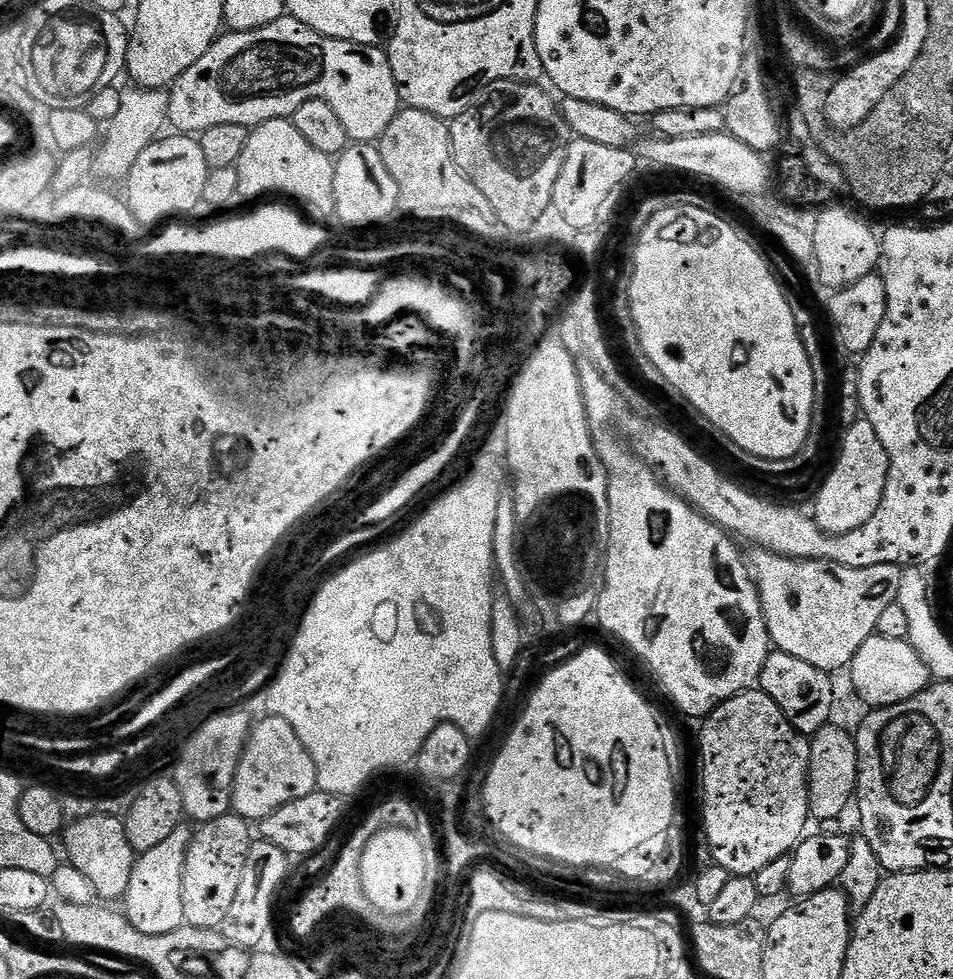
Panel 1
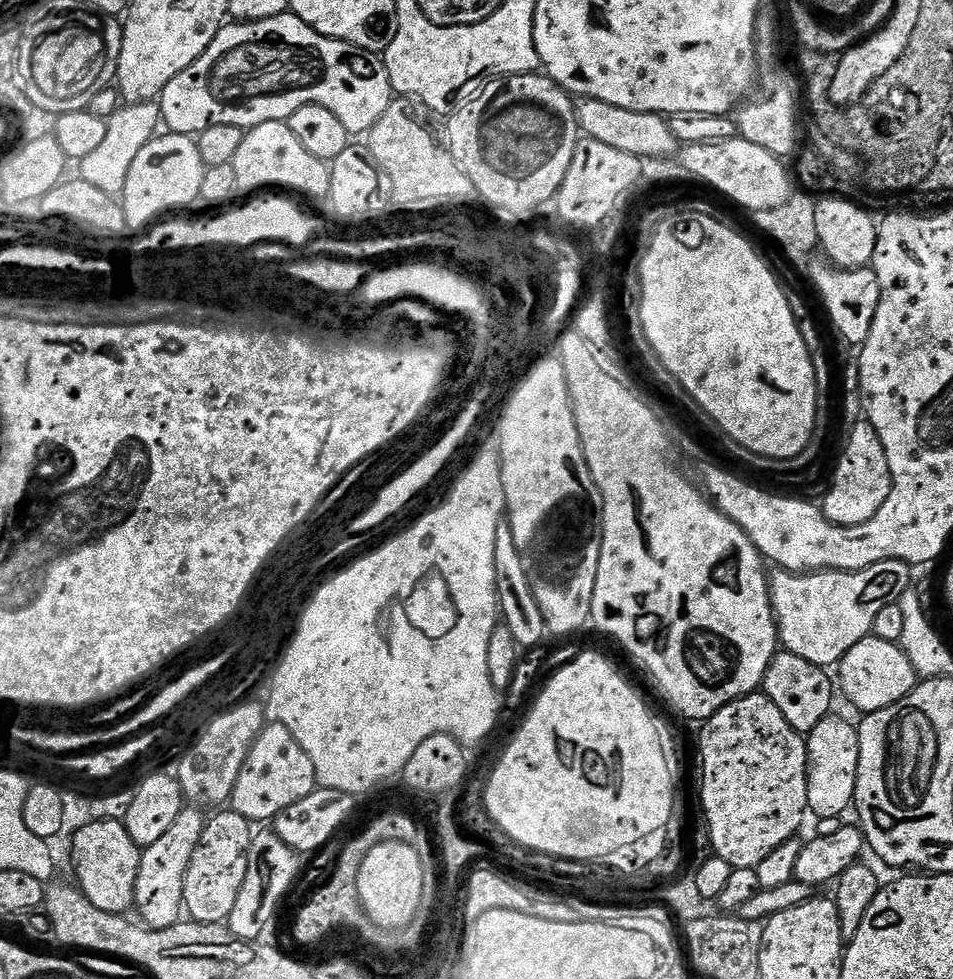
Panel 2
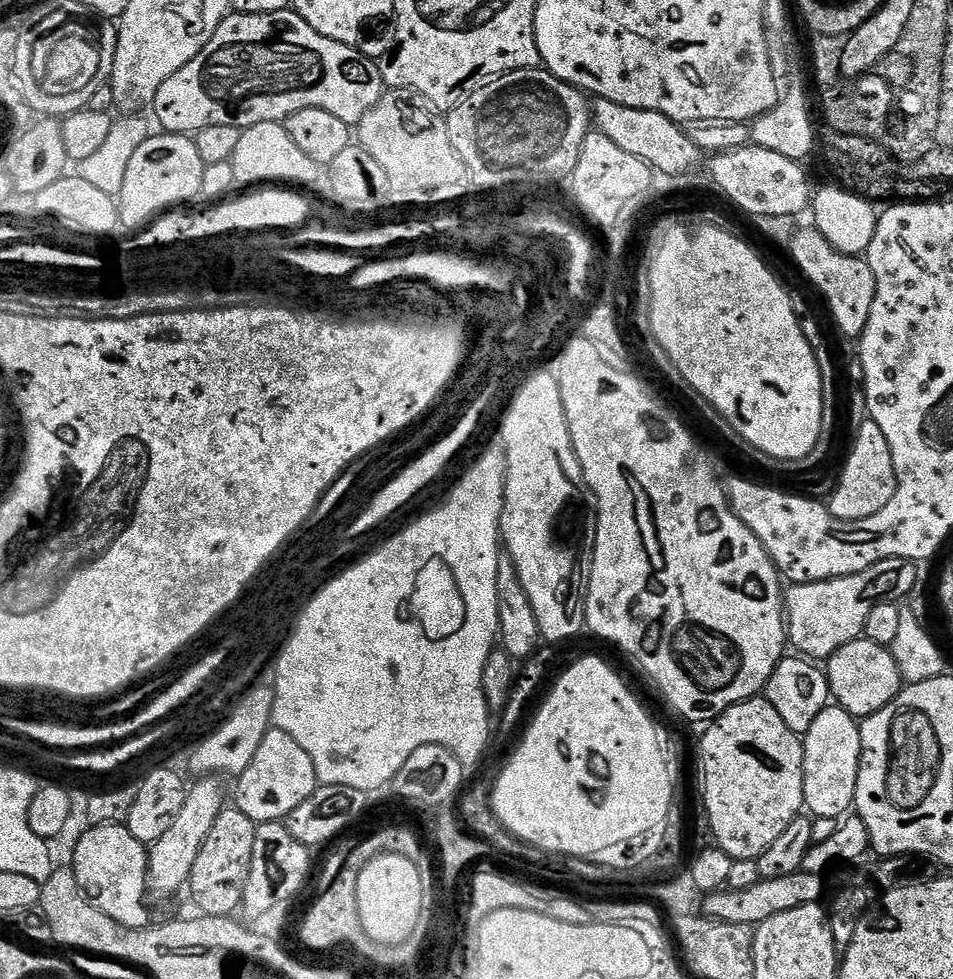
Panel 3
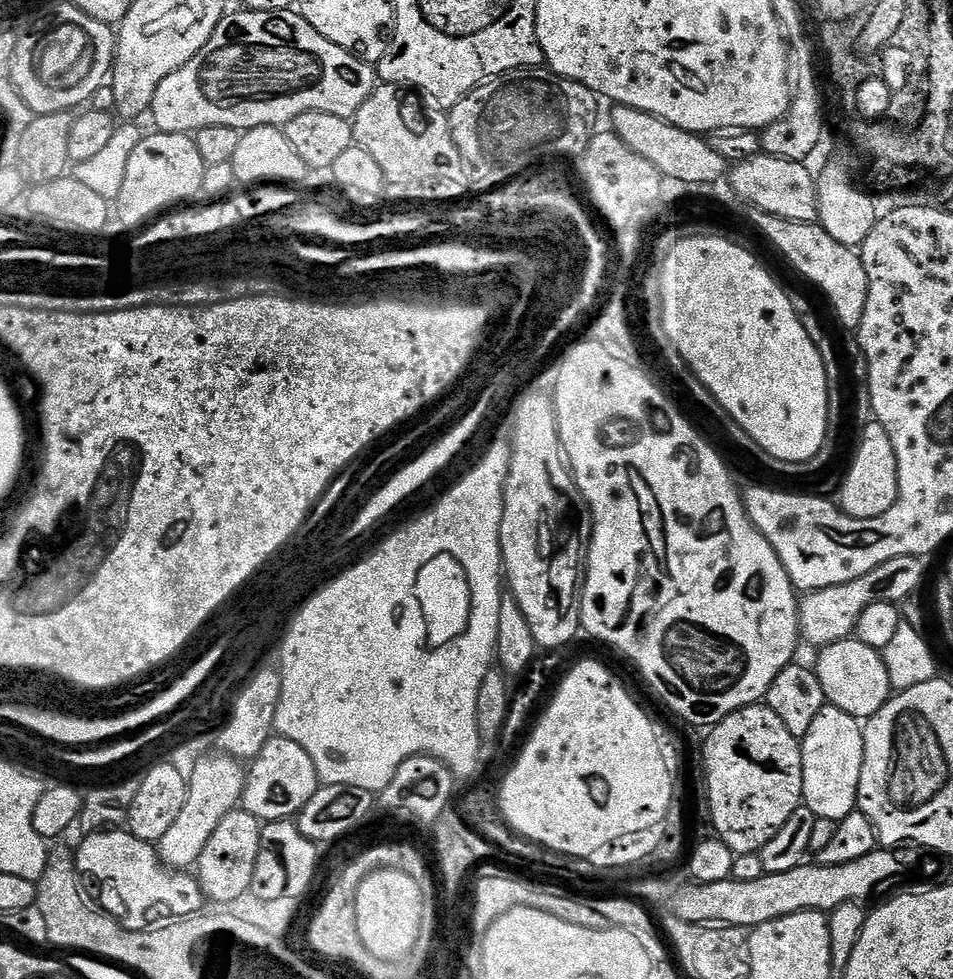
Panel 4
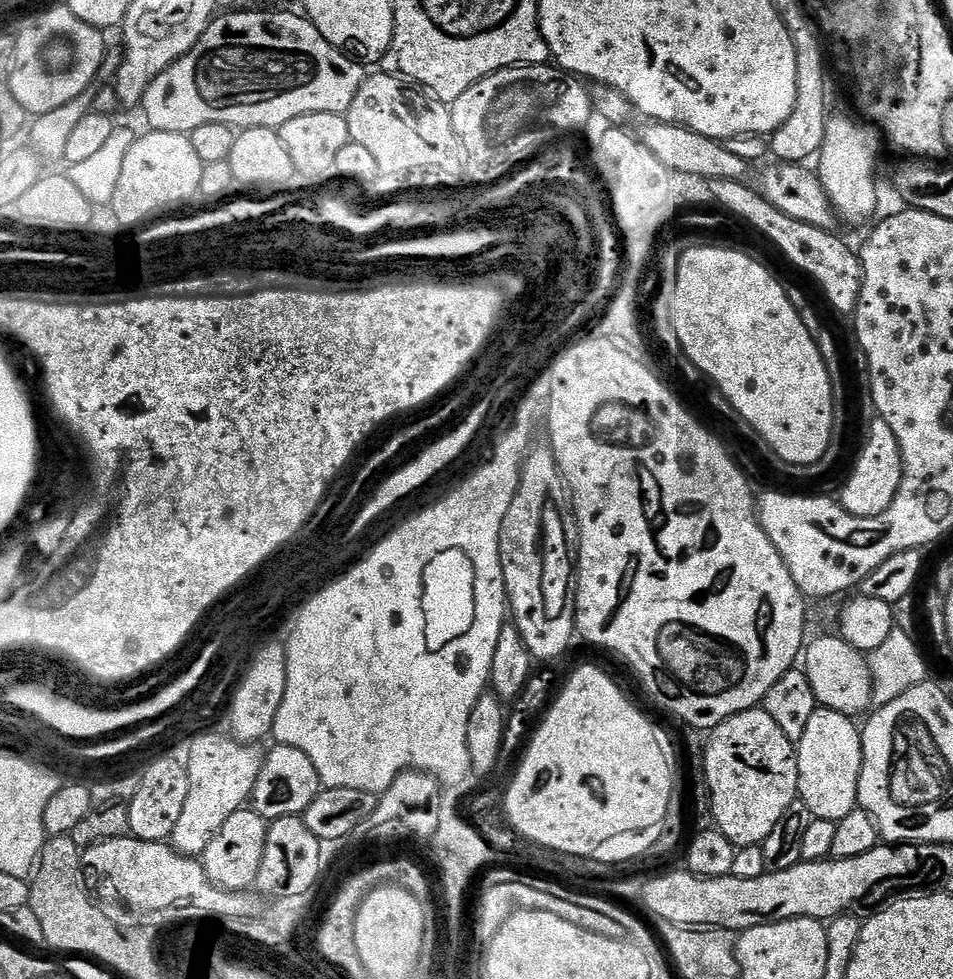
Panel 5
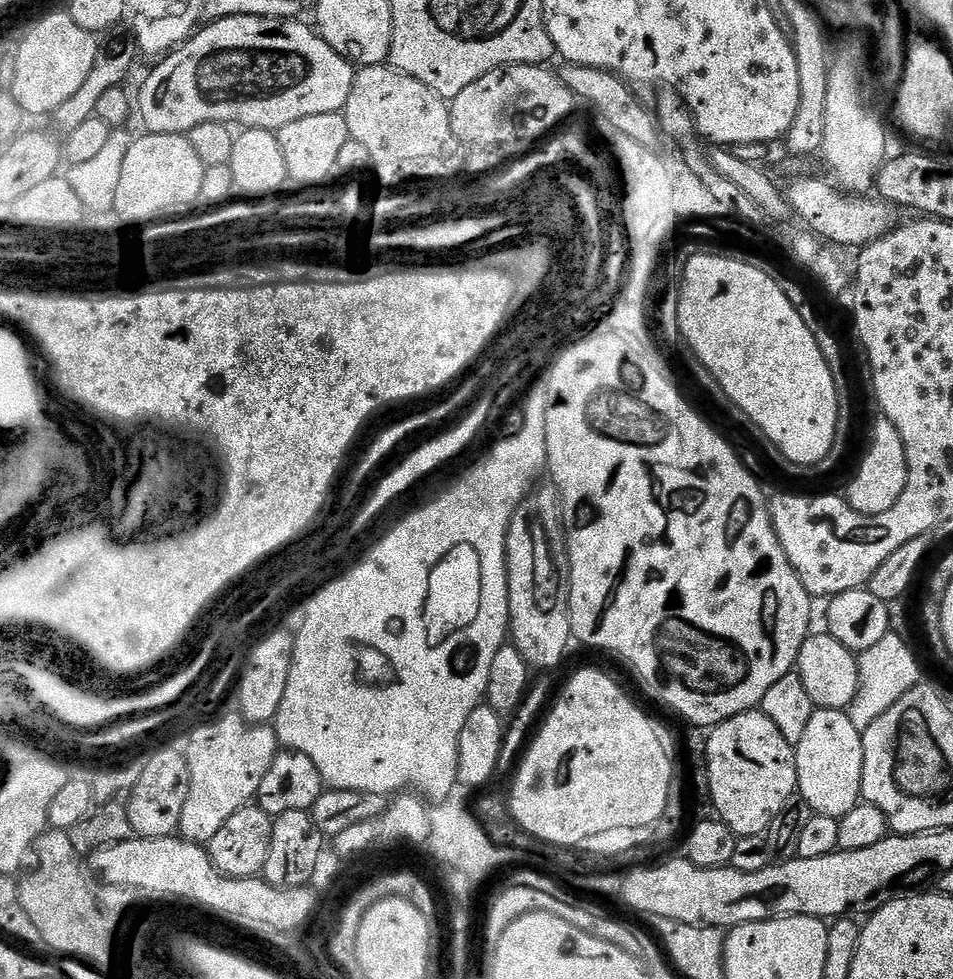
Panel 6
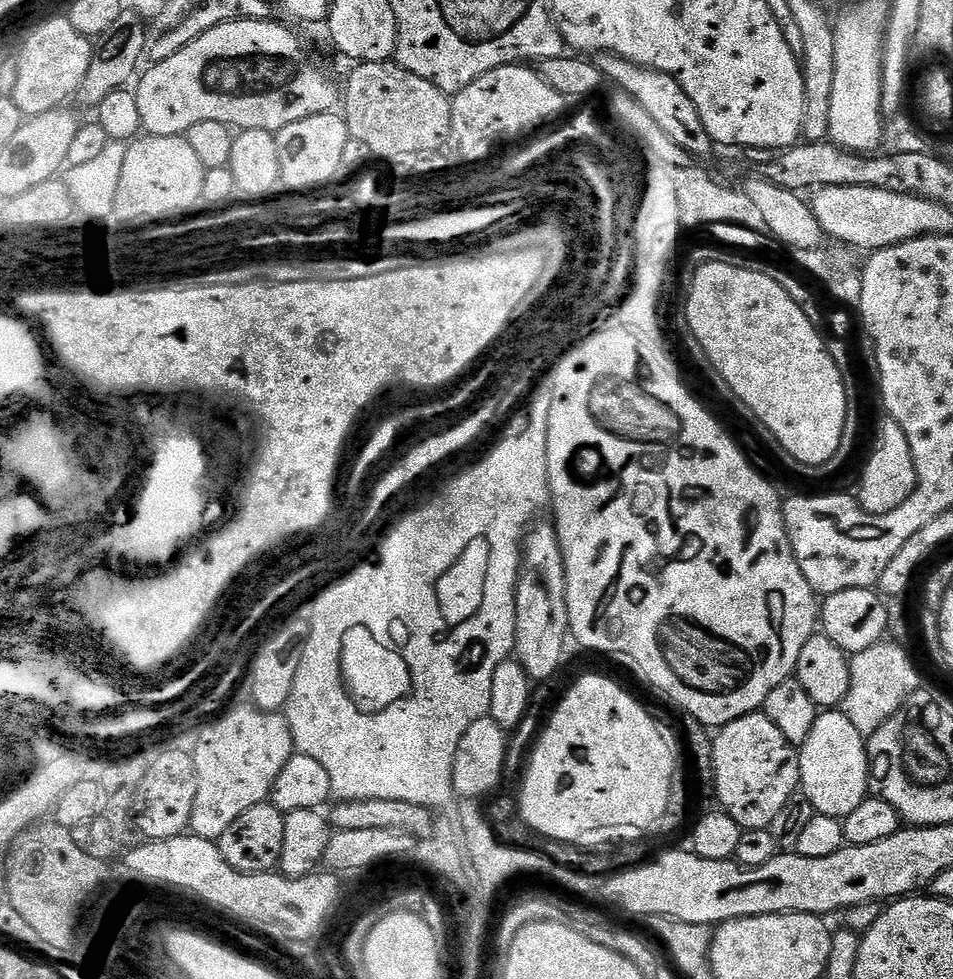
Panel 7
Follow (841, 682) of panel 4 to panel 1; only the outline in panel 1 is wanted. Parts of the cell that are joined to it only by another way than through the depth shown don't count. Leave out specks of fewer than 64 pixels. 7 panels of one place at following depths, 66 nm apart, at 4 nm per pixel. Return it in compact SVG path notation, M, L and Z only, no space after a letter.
M873 634L858 646L858 654L854 654L850 665L852 672L852 688L865 700L869 709L889 708L898 702L906 702L920 692L927 690L933 679L932 671L922 662L918 650L907 640L898 638L882 638Z

